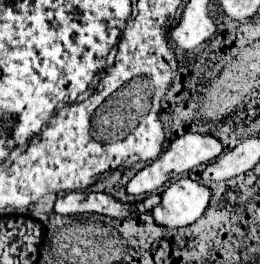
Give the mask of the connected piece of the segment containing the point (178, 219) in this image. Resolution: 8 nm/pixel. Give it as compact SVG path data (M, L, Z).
M190 177L178 179L162 191L160 203L152 209L154 223L168 229L186 227L202 217L208 207L210 195L210 189L200 185L198 181Z

